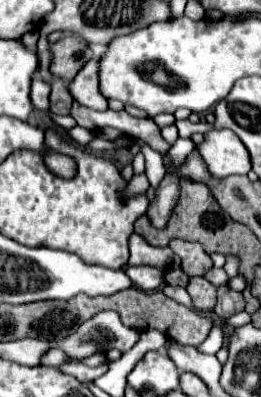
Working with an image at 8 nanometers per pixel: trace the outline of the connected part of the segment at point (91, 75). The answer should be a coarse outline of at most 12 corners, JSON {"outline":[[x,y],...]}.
{"outline":[[97,58],[67,84],[73,100],[85,108],[105,110],[99,92]]}

